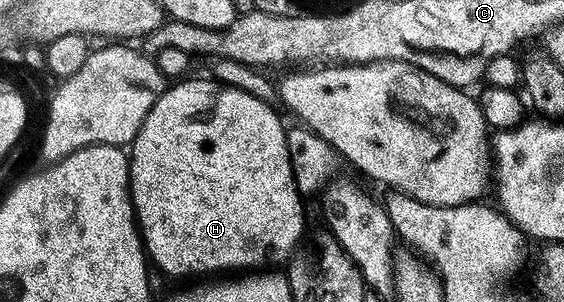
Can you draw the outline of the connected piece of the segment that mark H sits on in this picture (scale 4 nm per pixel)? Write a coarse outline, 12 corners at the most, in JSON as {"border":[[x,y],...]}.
{"border":[[184,78],[130,145],[149,261],[208,278],[305,235],[286,124]]}

